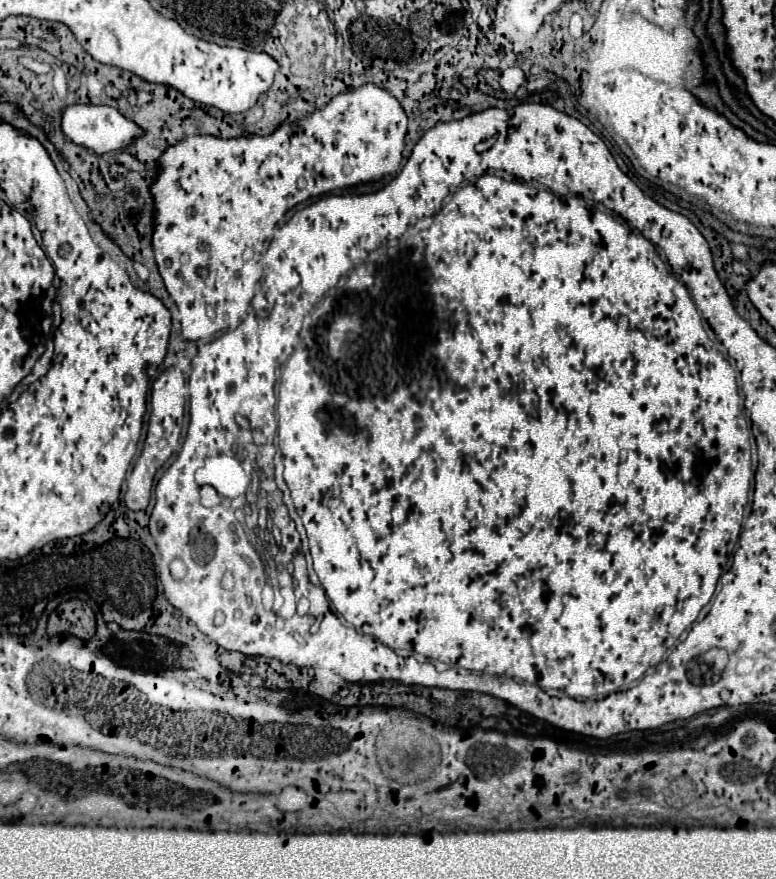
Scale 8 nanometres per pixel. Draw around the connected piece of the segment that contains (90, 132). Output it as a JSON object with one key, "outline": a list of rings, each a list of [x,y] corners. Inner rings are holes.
{"outline":[[[68,105],[62,111],[62,133],[74,145],[86,147],[86,149],[94,151],[96,155],[128,149],[134,145],[136,139],[140,139],[144,135],[144,131],[142,131],[142,127],[138,127],[138,123],[134,123],[132,119],[124,117],[118,109],[108,107],[108,105]]]}

